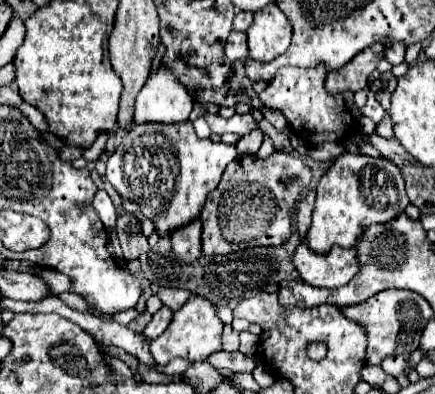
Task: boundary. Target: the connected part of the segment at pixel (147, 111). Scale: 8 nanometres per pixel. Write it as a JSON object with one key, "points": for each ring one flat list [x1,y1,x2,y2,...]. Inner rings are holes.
{"points":[[162,68,152,74,144,88,136,98,134,108,134,126,148,122,164,122,176,124,188,120,188,112,192,112,194,98,188,96,188,90,182,84,172,80,168,68]]}

